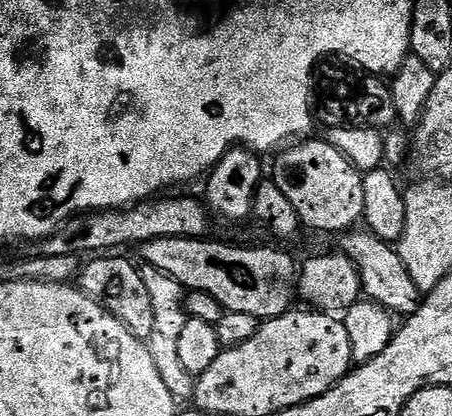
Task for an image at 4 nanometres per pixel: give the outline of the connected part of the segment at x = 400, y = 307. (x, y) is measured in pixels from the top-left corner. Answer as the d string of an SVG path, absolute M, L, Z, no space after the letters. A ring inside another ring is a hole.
M352 228L346 231L338 242L338 249L346 258L353 260L360 276L363 277L363 294L370 301L400 316L412 314L416 310L421 301L421 293L409 276L409 271L405 268L398 249L392 243L372 234L367 228Z

